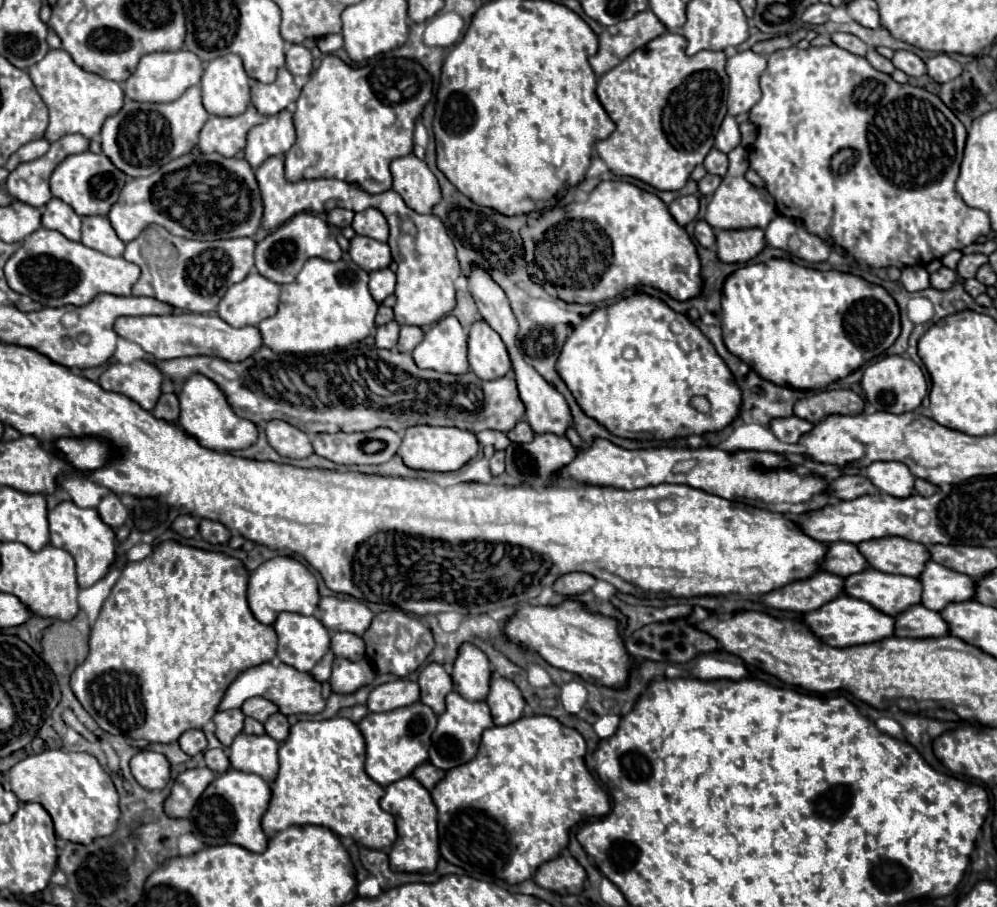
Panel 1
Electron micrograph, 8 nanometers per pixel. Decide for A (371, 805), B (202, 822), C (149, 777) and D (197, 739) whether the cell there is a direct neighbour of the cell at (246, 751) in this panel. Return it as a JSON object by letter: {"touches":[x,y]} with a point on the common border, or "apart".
{"A":{"touches":[278,764]},"B":{"touches":[251,772]},"C":"apart","D":"apart"}

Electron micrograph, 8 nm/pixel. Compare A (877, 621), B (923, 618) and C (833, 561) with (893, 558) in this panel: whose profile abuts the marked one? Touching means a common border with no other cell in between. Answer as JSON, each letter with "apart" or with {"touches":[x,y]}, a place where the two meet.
{"A":"apart","B":"apart","C":{"touches":[864,556]}}

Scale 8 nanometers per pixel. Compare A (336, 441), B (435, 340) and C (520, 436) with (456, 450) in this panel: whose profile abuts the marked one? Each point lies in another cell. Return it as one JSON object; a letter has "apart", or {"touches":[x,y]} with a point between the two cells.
{"A":{"touches":[400,444]},"B":"apart","C":"apart"}

